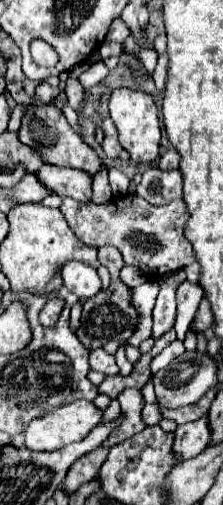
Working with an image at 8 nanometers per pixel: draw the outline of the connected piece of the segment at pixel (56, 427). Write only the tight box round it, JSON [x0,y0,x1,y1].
[24,399,102,451]

